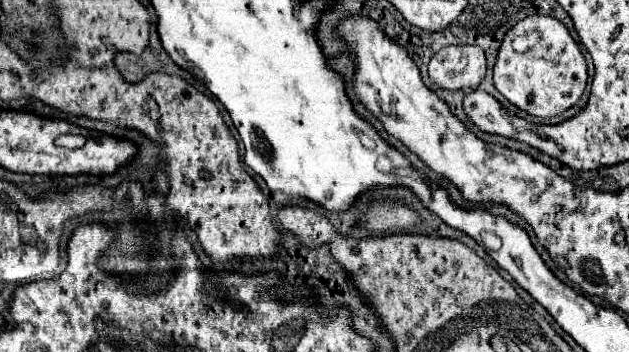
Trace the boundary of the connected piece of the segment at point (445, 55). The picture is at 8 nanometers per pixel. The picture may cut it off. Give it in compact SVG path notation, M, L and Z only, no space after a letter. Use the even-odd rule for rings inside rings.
M450 45L430 59L428 75L442 89L472 91L486 77L486 57L476 45Z

